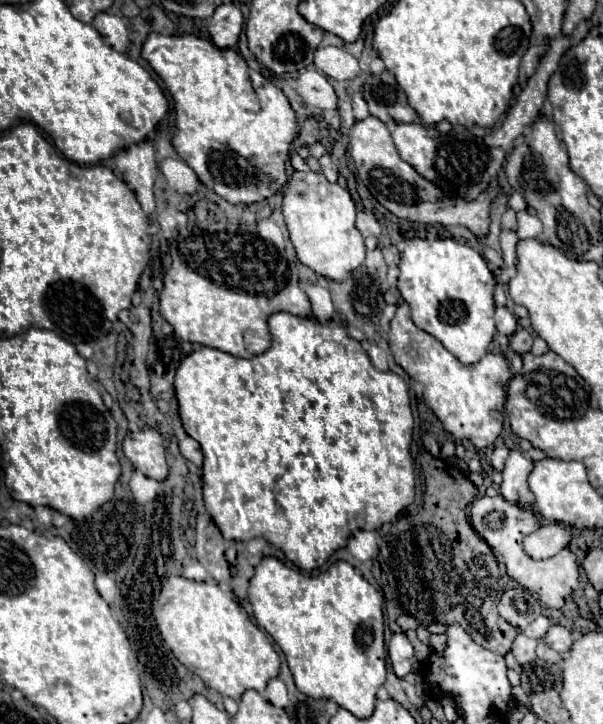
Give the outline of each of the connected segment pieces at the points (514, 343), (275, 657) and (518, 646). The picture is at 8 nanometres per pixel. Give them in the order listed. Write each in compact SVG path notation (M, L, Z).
M519 328L513 336L511 336L511 348L513 352L517 354L525 354L531 350L531 344L533 344L533 334L525 328Z
M171 576L167 584L163 586L163 592L159 594L159 605L153 612L157 629L165 644L171 648L171 652L177 656L179 662L183 662L191 672L195 672L205 686L217 690L221 696L229 696L233 700L239 700L245 690L253 688L257 692L263 692L267 682L279 674L279 654L269 642L267 634L259 630L243 610L243 606L237 602L229 584L224 588L218 584L207 582L195 582L187 580L183 576Z
M519 634L513 642L513 656L519 660L519 664L527 664L527 662L533 662L537 656L535 656L535 648L537 648L537 640L531 640L523 634Z

